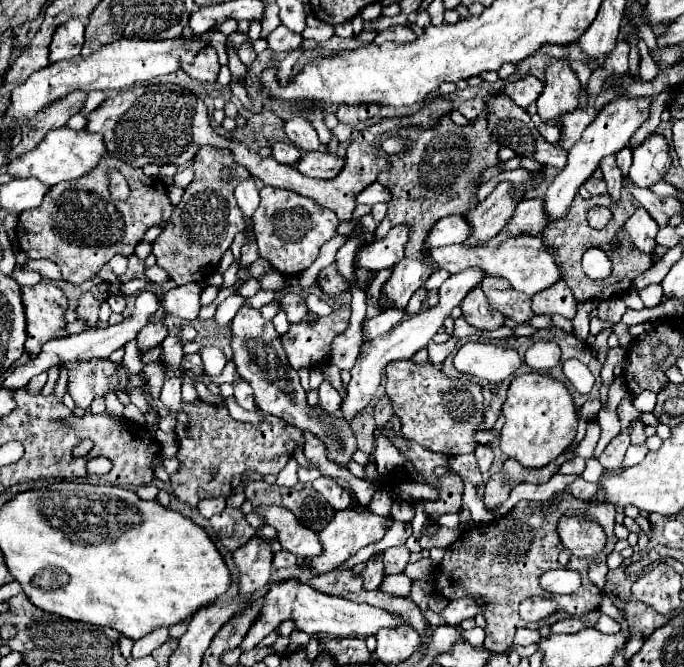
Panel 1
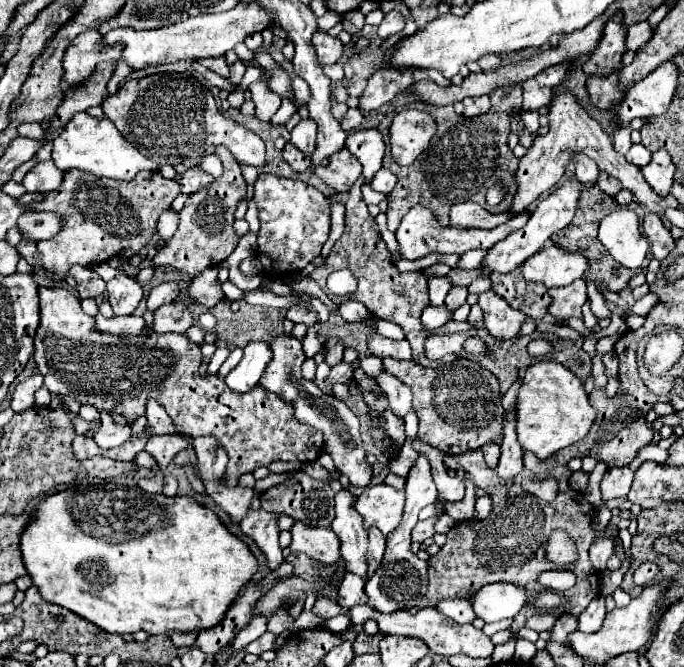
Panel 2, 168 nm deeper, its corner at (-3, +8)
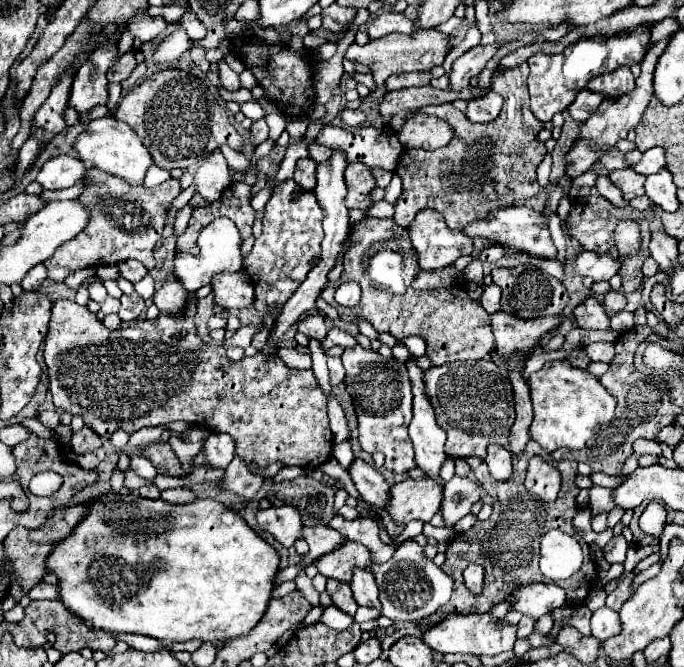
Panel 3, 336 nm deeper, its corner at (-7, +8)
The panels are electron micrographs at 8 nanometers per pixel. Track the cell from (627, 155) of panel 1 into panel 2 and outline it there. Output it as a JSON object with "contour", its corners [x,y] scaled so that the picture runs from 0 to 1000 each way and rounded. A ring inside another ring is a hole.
{"contour":[[[925,217],[925,220],[920,223],[920,229],[914,232],[914,238],[917,238],[920,244],[931,247],[931,250],[940,250],[940,247],[946,247],[946,244],[952,241],[952,226],[943,223],[940,217]]]}

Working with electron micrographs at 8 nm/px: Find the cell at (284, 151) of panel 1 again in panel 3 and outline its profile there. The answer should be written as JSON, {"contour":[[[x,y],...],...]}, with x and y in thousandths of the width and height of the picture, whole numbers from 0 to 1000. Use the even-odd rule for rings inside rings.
{"contour":[[[455,235],[434,241],[434,253],[431,253],[428,268],[440,277],[440,283],[449,283],[449,286],[461,283],[461,250],[463,250],[463,244],[455,241]]]}

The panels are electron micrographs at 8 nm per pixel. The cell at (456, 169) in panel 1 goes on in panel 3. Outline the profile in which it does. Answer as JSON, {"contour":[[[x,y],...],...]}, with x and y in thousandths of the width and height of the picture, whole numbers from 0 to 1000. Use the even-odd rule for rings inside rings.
{"contour":[[[762,94],[750,103],[738,103],[738,106],[727,106],[721,112],[721,136],[727,136],[738,151],[735,151],[735,163],[732,172],[715,184],[715,187],[686,187],[683,202],[671,202],[668,205],[668,163],[659,154],[648,154],[648,157],[636,157],[636,160],[618,160],[618,169],[627,172],[639,172],[645,178],[651,178],[662,193],[665,202],[659,208],[656,217],[651,217],[648,223],[636,223],[636,226],[618,226],[618,223],[592,223],[586,232],[586,241],[580,247],[580,259],[589,268],[589,289],[583,292],[583,298],[575,304],[577,310],[577,334],[586,340],[598,340],[607,319],[613,319],[615,313],[636,313],[639,319],[648,322],[648,328],[654,331],[654,337],[659,343],[677,343],[683,334],[694,331],[694,328],[709,328],[715,322],[718,313],[724,310],[747,310],[753,301],[768,298],[768,295],[779,295],[791,286],[788,274],[785,274],[785,247],[791,244],[794,232],[800,229],[797,217],[785,208],[788,196],[794,193],[794,184],[776,169],[773,163],[773,139],[770,139],[770,115],[773,115],[773,97]],[[706,247],[712,253],[712,259],[694,259],[694,250]],[[712,271],[724,271],[724,286],[727,286],[727,301],[709,301],[703,292],[703,283]]]}

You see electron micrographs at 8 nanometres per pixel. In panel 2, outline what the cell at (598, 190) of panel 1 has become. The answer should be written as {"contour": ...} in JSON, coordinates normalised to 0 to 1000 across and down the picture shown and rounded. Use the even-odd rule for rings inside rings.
{"contour":[[[876,259],[876,265],[873,265],[873,280],[879,283],[879,286],[885,286],[885,289],[890,289],[890,292],[899,292],[902,286],[908,286],[911,280],[908,280],[908,274],[899,268],[899,265],[893,265],[890,259]]]}

